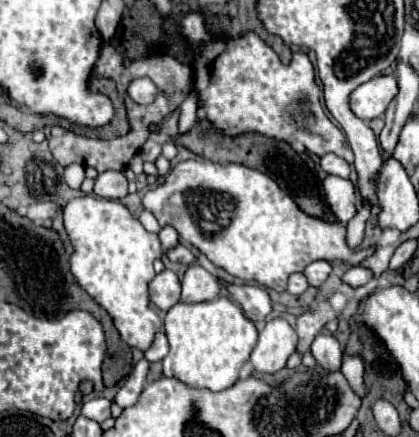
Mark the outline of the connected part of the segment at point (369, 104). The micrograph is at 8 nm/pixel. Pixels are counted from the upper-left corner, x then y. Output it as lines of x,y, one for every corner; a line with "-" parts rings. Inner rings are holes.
393,74
375,76
353,90
351,110
361,120
373,120
385,114
389,102
395,96
397,96
397,78

